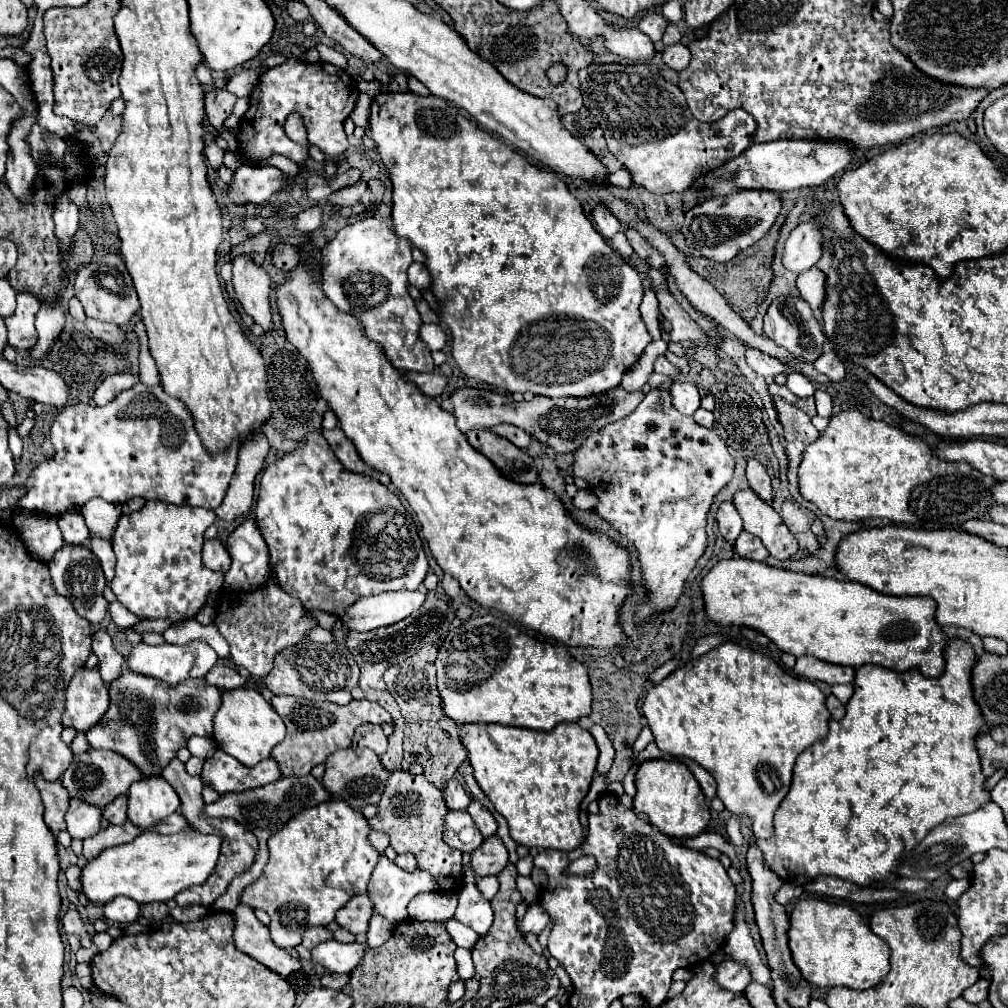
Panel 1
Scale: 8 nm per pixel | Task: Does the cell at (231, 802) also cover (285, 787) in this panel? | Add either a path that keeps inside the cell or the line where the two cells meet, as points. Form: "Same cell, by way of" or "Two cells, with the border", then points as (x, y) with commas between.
Same cell, by way of (260, 806)

